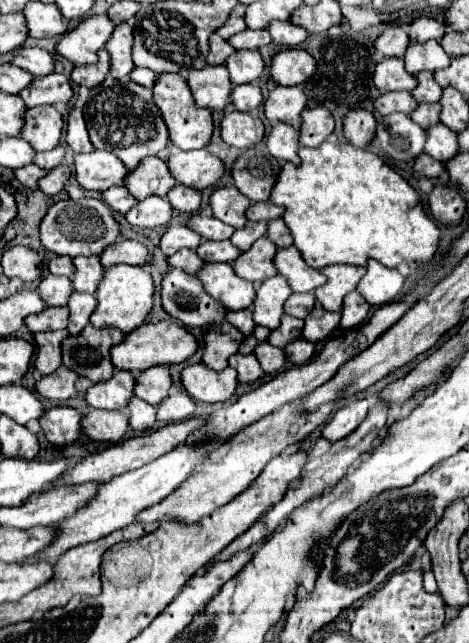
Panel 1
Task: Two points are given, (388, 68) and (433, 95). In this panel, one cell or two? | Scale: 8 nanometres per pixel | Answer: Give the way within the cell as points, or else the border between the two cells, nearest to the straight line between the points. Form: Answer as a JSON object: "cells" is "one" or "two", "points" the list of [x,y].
{"cells":"two","points":[[411,92],[418,85],[417,76]]}

